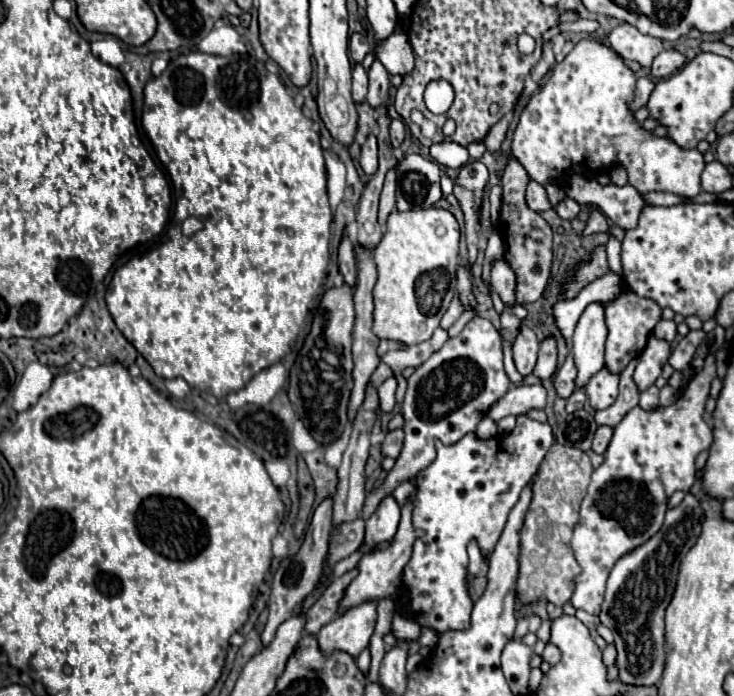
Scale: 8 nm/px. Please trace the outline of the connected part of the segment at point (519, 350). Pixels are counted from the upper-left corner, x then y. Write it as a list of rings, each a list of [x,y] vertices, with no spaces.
[[[521,327],[521,333],[517,335],[513,343],[513,361],[517,371],[527,377],[533,373],[535,361],[537,361],[537,351],[539,351],[539,339],[529,327]]]

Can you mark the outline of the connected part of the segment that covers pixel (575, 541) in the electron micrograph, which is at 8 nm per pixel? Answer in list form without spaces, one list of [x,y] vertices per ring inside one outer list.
[[[707,355],[701,373],[689,381],[677,403],[655,411],[635,407],[613,429],[605,461],[593,471],[587,495],[581,501],[581,521],[571,539],[575,557],[583,569],[575,579],[575,593],[571,597],[577,609],[599,615],[605,583],[615,561],[661,529],[667,499],[673,491],[689,491],[695,483],[695,459],[713,443],[713,431],[705,423],[703,413],[715,377],[715,355]]]

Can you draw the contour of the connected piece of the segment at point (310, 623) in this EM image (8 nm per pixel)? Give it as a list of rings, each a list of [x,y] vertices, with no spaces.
[[[347,571],[343,577],[337,577],[333,579],[333,583],[325,589],[325,593],[317,599],[317,603],[307,611],[305,615],[305,633],[311,633],[311,635],[317,635],[319,629],[327,623],[331,623],[339,611],[339,601],[343,597],[343,591],[345,587],[355,579],[357,571]]]

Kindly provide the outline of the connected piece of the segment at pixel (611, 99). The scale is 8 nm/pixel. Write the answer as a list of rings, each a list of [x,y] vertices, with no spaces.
[[[597,39],[579,41],[523,109],[513,133],[513,157],[541,185],[573,173],[595,177],[619,163],[627,169],[629,185],[639,193],[665,191],[693,199],[701,191],[703,155],[697,149],[679,149],[669,137],[653,137],[633,119],[627,103],[633,97],[635,81],[633,71],[611,49],[599,45]]]

